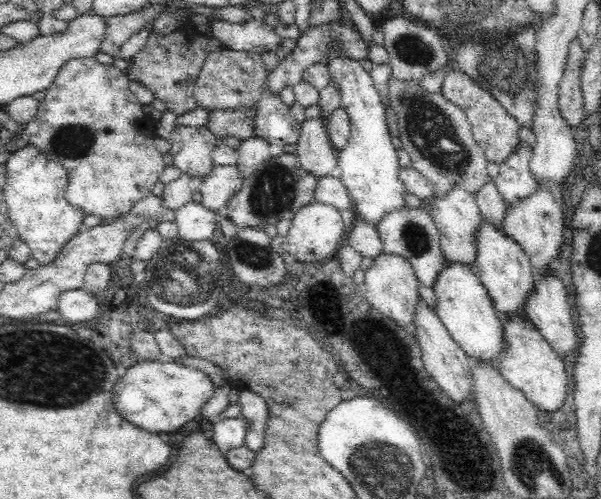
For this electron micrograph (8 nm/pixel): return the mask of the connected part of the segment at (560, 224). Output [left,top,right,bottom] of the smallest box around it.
[501,187,564,276]

